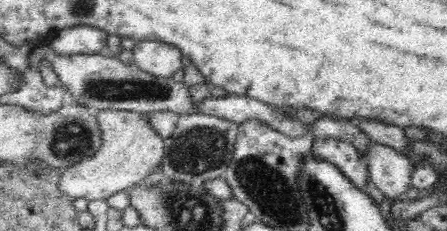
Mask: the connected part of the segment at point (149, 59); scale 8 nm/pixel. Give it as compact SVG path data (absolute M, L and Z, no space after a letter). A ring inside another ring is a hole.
M158 39L140 40L133 47L133 63L142 71L160 77L180 75L182 56L179 47Z

